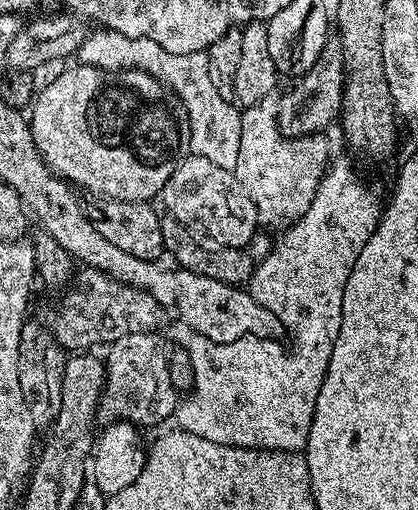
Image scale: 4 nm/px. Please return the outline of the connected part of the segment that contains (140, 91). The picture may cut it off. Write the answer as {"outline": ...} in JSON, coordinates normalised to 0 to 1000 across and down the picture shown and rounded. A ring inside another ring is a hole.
{"outline":[[[206,125],[158,131],[156,141],[122,169],[91,178],[74,206],[77,224],[67,229],[72,253],[79,259],[84,286],[110,318],[110,325],[134,345],[187,371],[206,369],[234,386],[263,384],[278,392],[344,392],[364,394],[364,384],[383,386],[395,375],[395,359],[419,341],[426,322],[438,312],[438,302],[452,292],[452,239],[450,220],[443,214],[433,190],[423,188],[411,175],[402,173],[383,157],[366,151],[359,141],[330,141],[325,137],[301,137],[294,141],[258,141],[244,133],[220,133]]]}

